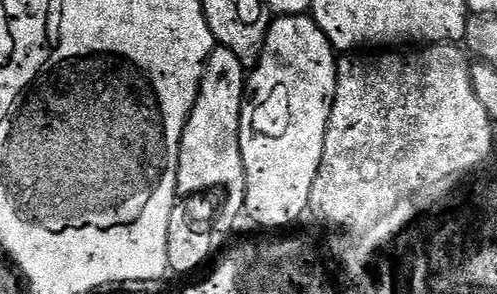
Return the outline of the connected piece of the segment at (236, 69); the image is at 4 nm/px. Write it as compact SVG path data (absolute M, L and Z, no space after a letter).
M215 45L214 50L208 56L206 67L202 72L202 79L198 88L198 95L194 101L192 112L186 121L186 127L182 130L180 140L180 156L178 157L178 171L176 172L176 188L178 194L189 196L210 192L219 186L226 193L226 199L220 202L220 214L226 218L242 218L246 209L246 173L244 172L244 160L240 152L240 116L242 104L246 92L247 71L236 55L228 48Z

